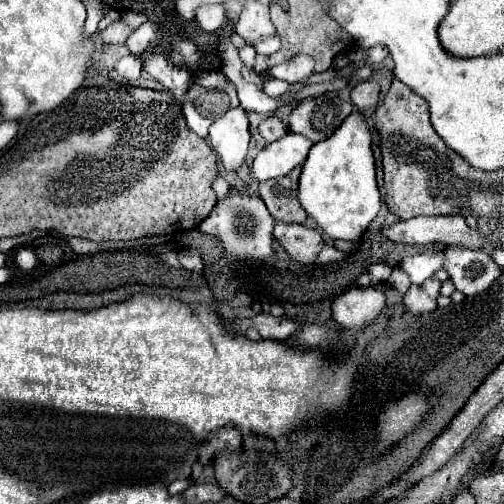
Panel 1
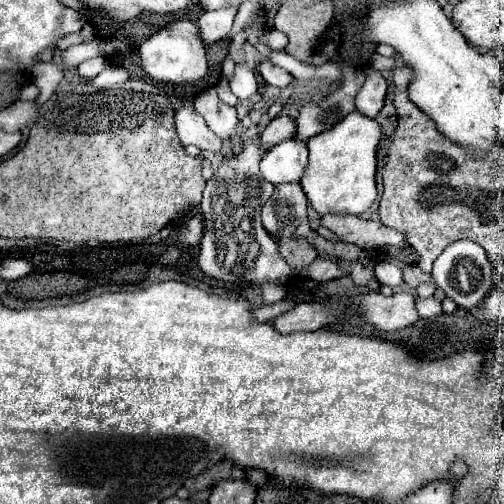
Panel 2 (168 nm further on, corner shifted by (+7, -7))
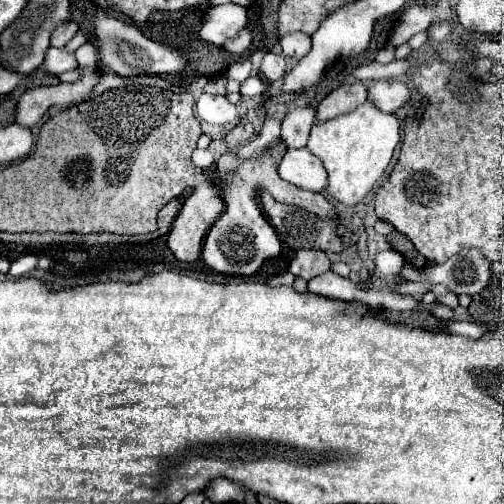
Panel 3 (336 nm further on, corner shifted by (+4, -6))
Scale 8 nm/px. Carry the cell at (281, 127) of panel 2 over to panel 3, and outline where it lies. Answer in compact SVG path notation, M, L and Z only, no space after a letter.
M315 107L293 109L285 115L281 123L281 141L291 147L305 147L309 139L309 131L315 123Z

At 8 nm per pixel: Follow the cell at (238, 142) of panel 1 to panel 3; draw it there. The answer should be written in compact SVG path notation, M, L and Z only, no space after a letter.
M203 93L197 101L197 115L205 123L227 123L235 121L237 109L225 95L207 95Z

